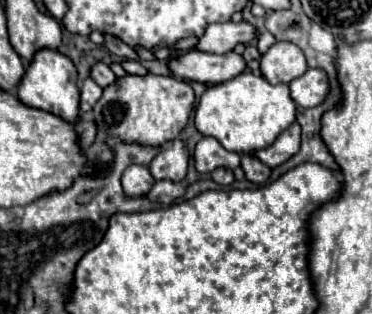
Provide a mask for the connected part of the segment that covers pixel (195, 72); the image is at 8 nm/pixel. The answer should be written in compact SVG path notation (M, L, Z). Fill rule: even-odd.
M191 50L171 60L171 70L177 78L183 80L219 84L241 74L245 70L245 60L237 52L209 54L209 52Z

